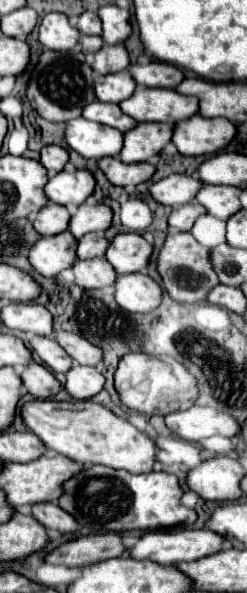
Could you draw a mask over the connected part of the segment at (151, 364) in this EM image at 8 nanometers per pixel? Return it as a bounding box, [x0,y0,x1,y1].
[116,353,198,415]

